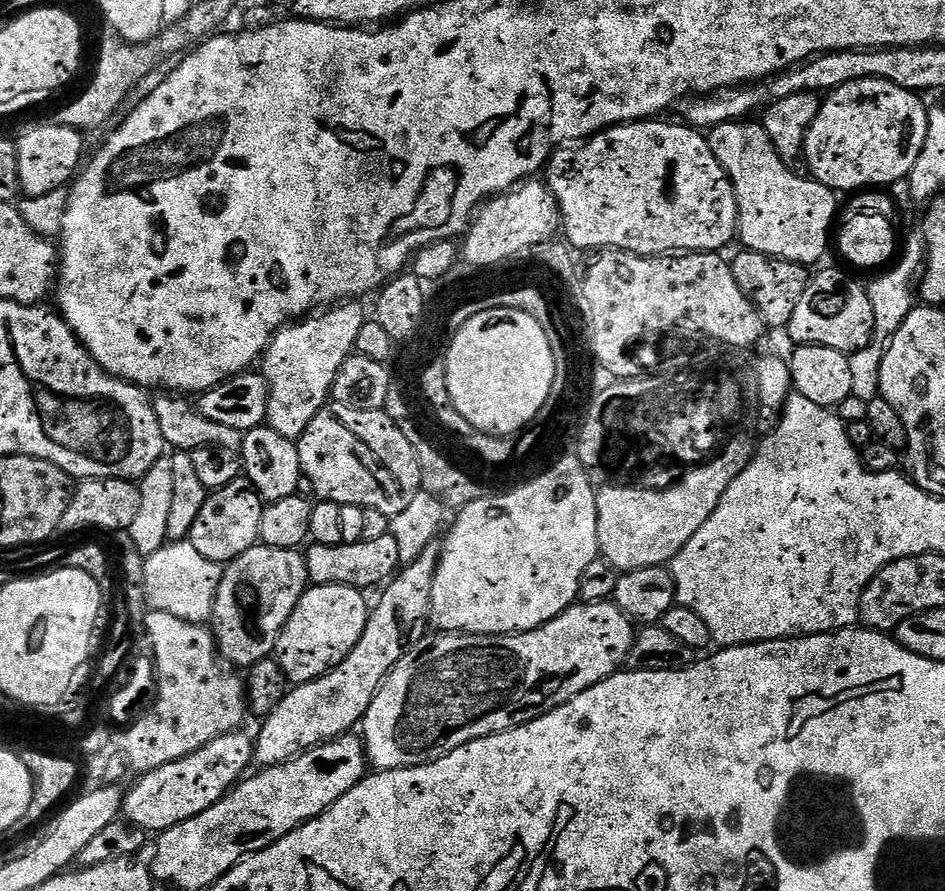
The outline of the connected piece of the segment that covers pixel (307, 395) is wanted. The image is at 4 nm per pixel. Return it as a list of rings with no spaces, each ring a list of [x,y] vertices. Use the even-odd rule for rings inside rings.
[[[345,302],[299,322],[289,323],[268,345],[262,357],[262,375],[268,382],[266,424],[282,434],[282,438],[299,441],[306,426],[310,426],[310,422],[314,422],[316,415],[329,403],[334,378],[338,378],[338,370],[342,370],[348,357],[356,352],[358,334],[366,321],[360,306],[356,302]]]

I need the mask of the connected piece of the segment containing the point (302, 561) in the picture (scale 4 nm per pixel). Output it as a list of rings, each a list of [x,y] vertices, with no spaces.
[[[259,543],[255,548],[246,550],[246,554],[233,560],[224,568],[224,576],[220,579],[210,621],[221,657],[229,665],[237,664],[232,666],[241,668],[240,670],[247,670],[252,665],[269,659],[277,651],[280,635],[286,622],[290,622],[290,614],[294,614],[294,606],[298,606],[302,594],[308,591],[309,587],[308,561],[303,551],[294,548],[271,548]]]

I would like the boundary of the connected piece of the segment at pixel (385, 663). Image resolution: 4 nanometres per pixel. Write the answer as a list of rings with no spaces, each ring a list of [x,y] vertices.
[[[433,546],[427,548],[418,556],[414,563],[407,565],[383,589],[380,601],[375,601],[374,607],[369,611],[366,630],[362,638],[358,638],[358,646],[350,650],[350,654],[338,667],[332,668],[325,676],[320,676],[316,680],[311,680],[305,684],[297,684],[278,702],[278,706],[269,716],[263,717],[260,733],[254,736],[254,760],[257,765],[265,768],[273,768],[279,764],[293,760],[296,756],[308,752],[311,748],[316,748],[319,744],[330,742],[334,738],[351,733],[352,728],[363,721],[366,710],[370,710],[370,702],[378,694],[382,682],[390,674],[390,670],[397,664],[406,651],[404,639],[419,626],[423,620],[429,619],[432,611],[432,583],[436,577],[436,567],[440,565],[441,549]]]

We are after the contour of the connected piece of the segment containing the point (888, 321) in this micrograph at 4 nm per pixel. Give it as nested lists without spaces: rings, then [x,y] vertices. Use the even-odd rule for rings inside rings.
[[[912,256],[897,272],[889,276],[880,276],[873,284],[867,285],[870,306],[874,310],[874,322],[876,330],[872,337],[872,343],[867,348],[858,350],[848,356],[850,362],[850,378],[854,378],[852,394],[863,400],[875,400],[880,396],[880,371],[882,370],[882,358],[884,350],[891,342],[892,336],[902,326],[902,322],[911,314],[914,307],[912,292],[914,296],[914,284],[911,284],[912,272],[919,273],[922,268],[922,260]]]

